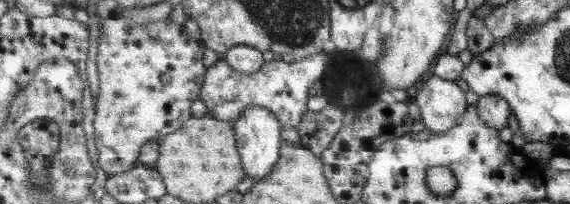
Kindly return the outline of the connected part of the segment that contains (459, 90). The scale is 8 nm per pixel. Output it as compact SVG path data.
M435 75L422 83L416 102L421 107L420 121L438 135L451 130L469 106L467 92L457 81Z

